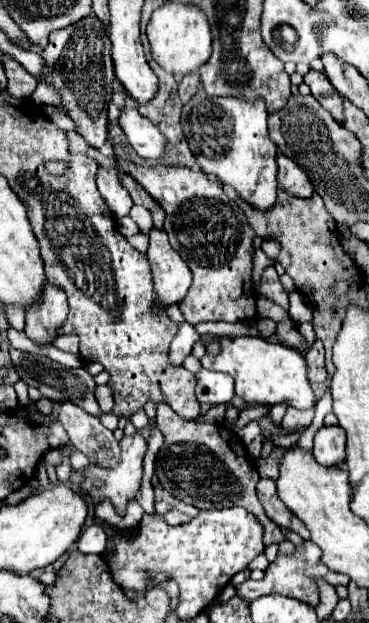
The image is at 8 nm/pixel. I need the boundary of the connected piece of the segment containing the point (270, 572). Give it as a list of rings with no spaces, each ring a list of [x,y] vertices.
[[[305,542],[303,546],[299,546],[295,550],[295,554],[291,556],[283,556],[283,554],[277,554],[277,558],[267,566],[265,570],[265,578],[263,580],[245,580],[243,584],[237,586],[237,594],[243,596],[243,600],[251,602],[259,596],[267,596],[267,594],[281,594],[281,596],[289,596],[289,598],[295,598],[295,600],[301,600],[309,606],[317,606],[319,604],[319,590],[317,590],[317,584],[313,582],[315,576],[323,576],[329,584],[333,586],[347,586],[349,584],[349,576],[343,576],[343,574],[337,574],[337,572],[331,572],[323,562],[321,562],[321,548],[317,544],[311,544],[311,542]]]

